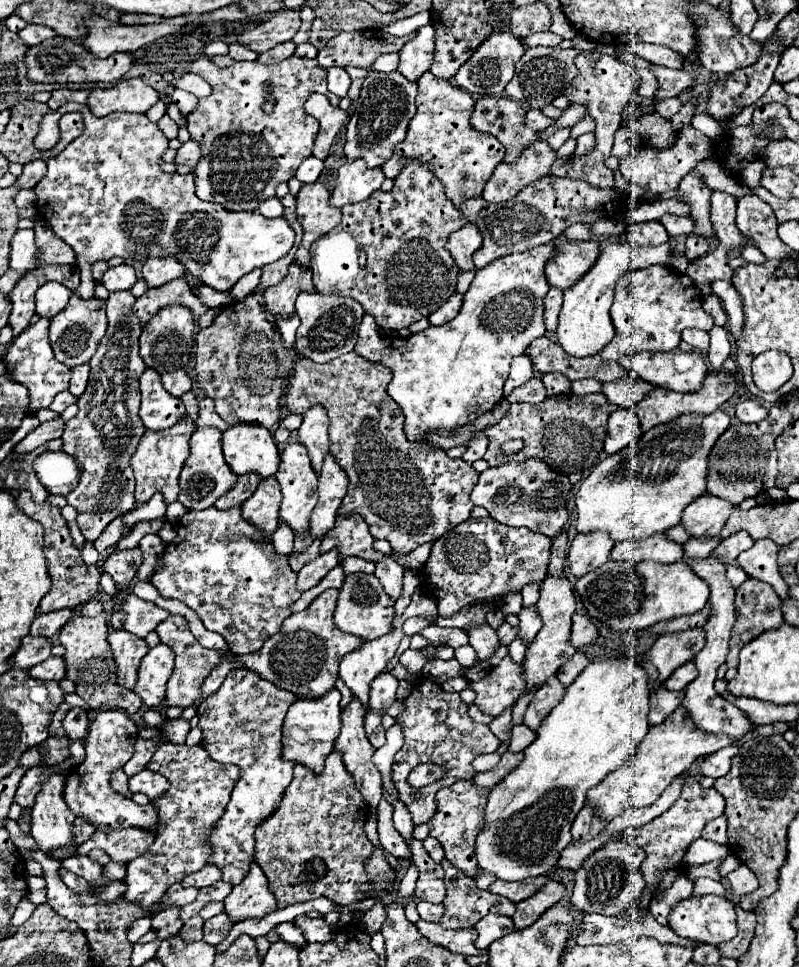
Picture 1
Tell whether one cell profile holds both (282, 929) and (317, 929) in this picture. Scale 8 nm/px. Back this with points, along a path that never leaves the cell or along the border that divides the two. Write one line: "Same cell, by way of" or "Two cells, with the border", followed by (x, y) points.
Two cells, with the border (293, 922), (295, 923), (295, 926), (297, 926), (297, 928), (301, 929), (301, 932), (303, 932), (305, 940), (308, 943)

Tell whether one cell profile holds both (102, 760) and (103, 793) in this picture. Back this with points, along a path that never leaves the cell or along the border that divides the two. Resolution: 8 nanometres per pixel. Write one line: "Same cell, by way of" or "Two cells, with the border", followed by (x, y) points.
Same cell, by way of (100, 775)

